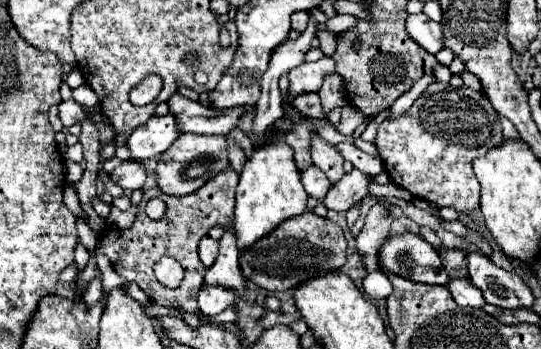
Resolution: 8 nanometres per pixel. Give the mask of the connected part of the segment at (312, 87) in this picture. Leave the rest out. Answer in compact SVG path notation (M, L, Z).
M329 56L317 62L305 62L293 68L289 72L289 82L291 82L289 98L301 92L319 92L323 80L333 74L337 74L337 66L335 66L335 60L331 60Z

